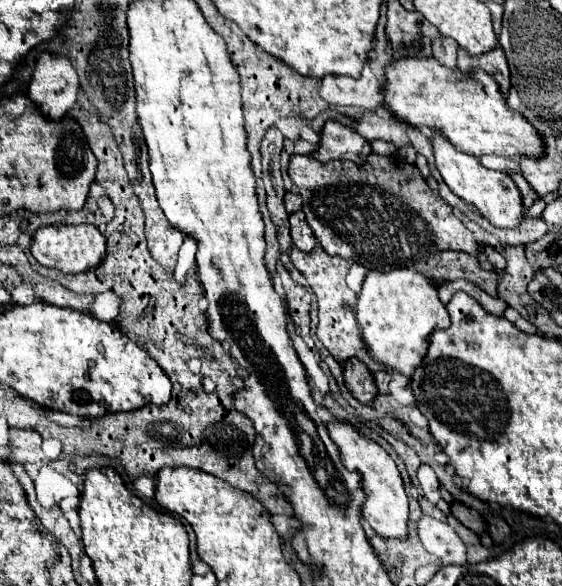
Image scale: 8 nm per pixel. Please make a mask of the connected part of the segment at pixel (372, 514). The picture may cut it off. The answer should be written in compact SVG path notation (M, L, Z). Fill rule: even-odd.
M333 420L327 424L331 440L339 446L341 460L345 468L349 470L359 470L363 474L363 488L367 492L367 502L363 504L363 516L365 524L373 528L373 532L381 538L395 538L395 540L405 540L409 528L409 502L407 494L403 490L403 480L401 474L393 462L393 458L373 440L365 438L359 434L351 424L345 424L341 420Z

